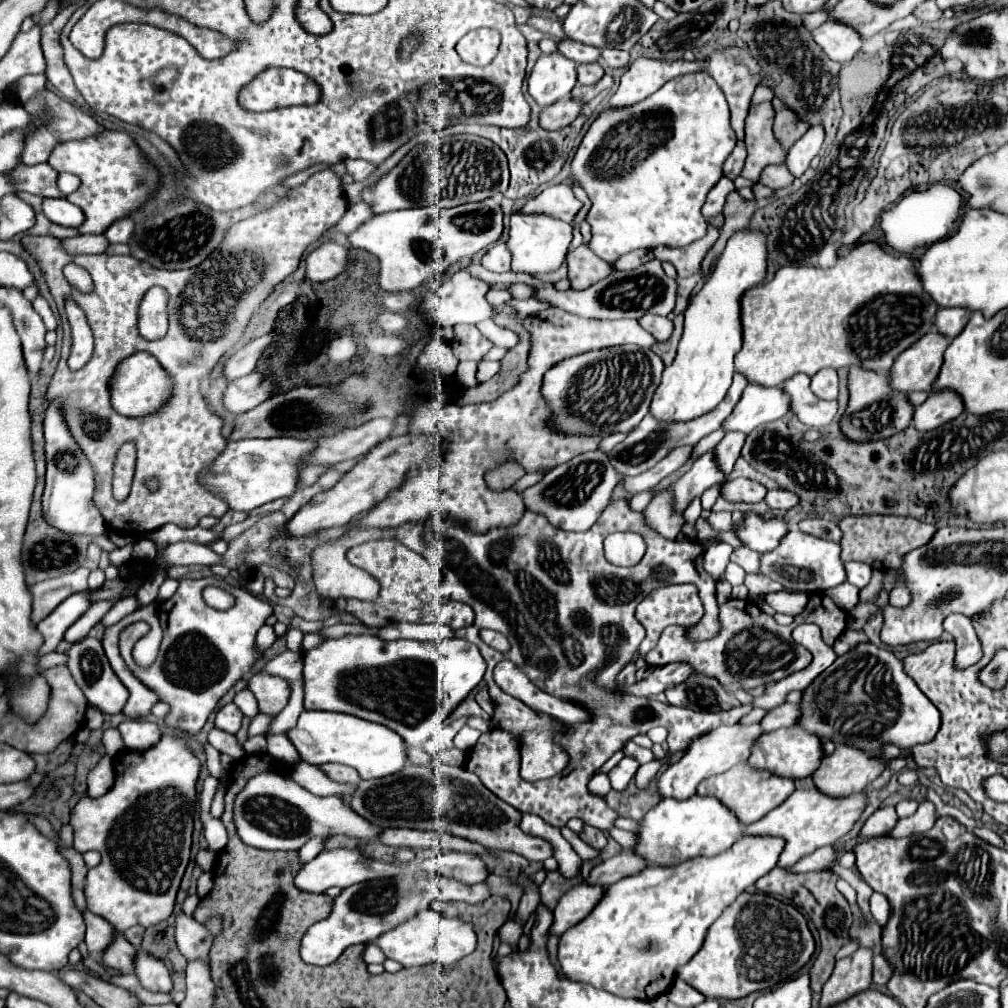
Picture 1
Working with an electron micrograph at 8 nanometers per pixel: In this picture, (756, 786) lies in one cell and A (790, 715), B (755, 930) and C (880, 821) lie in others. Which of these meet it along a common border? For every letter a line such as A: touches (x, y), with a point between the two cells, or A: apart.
A: apart
B: apart
C: apart

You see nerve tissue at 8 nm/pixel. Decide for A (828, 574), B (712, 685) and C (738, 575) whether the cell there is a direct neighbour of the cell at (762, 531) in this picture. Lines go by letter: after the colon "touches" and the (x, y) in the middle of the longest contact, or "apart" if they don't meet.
A: touches (778, 545)
B: apart
C: apart

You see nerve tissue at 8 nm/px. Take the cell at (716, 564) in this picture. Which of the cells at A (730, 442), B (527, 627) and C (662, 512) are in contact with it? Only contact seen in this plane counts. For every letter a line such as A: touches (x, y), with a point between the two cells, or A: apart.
A: apart
B: touches (704, 569)
C: apart

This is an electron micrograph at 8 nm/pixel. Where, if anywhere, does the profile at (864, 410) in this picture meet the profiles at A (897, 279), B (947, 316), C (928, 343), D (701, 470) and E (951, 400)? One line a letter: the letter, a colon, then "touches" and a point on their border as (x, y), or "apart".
A: touches (868, 369)
B: apart
C: touches (894, 388)
D: apart
E: touches (912, 415)

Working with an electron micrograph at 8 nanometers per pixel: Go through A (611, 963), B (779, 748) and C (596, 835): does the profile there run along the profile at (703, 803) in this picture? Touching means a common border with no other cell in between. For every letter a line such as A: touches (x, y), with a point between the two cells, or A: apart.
A: touches (697, 855)
B: apart
C: apart

